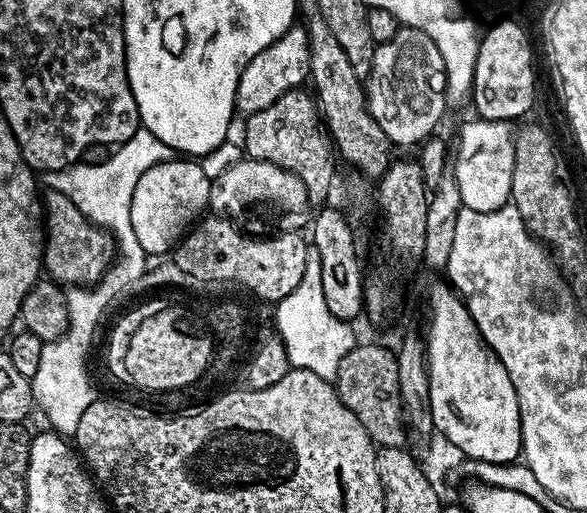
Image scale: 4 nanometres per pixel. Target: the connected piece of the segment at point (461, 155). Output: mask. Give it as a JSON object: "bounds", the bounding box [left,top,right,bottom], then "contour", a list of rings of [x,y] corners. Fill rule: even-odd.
{"bounds":[450,116,514,212],"contour":[[[479,116],[473,119],[456,134],[456,159],[451,159],[450,173],[456,179],[463,209],[494,212],[509,205],[512,197],[514,130],[508,122],[491,122]]]}

